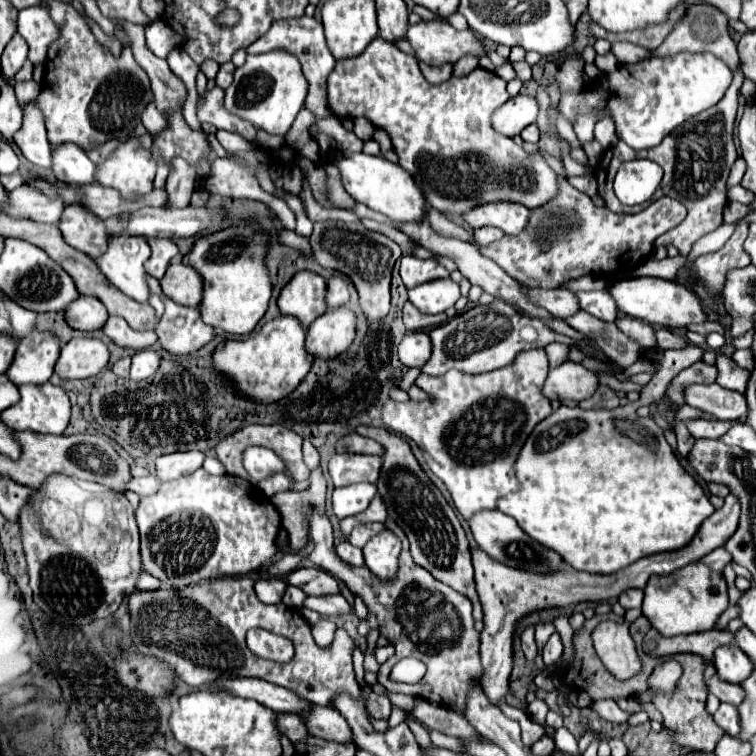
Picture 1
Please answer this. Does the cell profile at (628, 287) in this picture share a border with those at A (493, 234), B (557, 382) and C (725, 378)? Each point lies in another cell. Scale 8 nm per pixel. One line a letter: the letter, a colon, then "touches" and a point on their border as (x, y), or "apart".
A: apart
B: apart
C: apart

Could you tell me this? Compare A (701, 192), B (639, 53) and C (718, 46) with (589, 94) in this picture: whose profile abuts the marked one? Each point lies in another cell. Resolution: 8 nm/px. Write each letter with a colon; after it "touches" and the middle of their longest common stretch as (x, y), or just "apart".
A: touches (699, 112)
B: touches (635, 62)
C: touches (699, 52)

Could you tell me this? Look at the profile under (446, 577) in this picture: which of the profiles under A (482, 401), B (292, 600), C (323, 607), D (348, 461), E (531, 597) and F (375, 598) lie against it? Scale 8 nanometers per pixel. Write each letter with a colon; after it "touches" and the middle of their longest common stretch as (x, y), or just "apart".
A: touches (397, 434)
B: apart
C: apart
D: touches (380, 469)
E: touches (475, 584)
F: touches (443, 582)

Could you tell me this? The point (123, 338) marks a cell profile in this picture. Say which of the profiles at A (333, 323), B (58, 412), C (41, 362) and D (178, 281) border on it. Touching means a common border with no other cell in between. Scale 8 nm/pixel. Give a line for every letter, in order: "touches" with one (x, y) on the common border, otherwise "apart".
A: apart
B: apart
C: apart
D: apart

